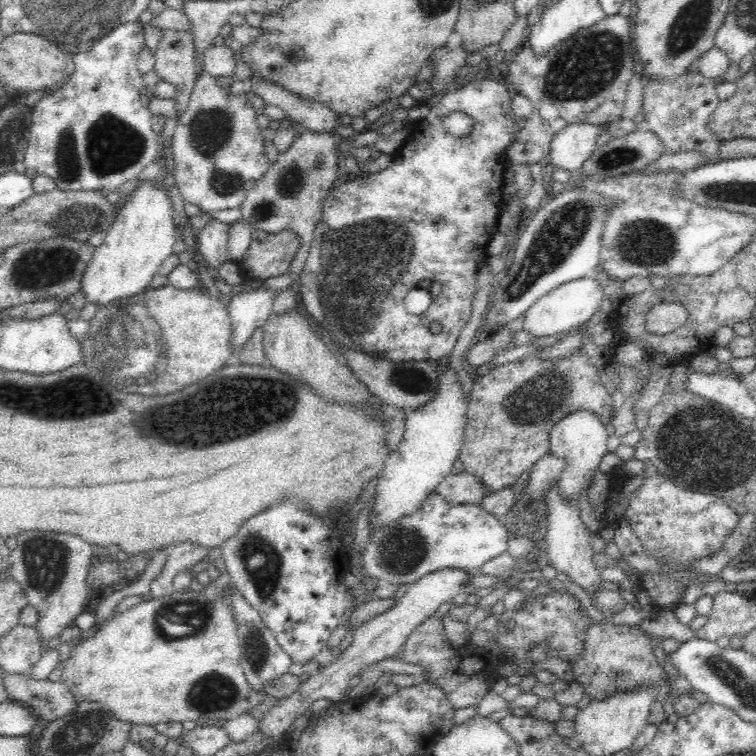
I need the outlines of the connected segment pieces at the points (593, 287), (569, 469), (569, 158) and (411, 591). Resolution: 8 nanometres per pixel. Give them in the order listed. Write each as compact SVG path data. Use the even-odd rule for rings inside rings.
M582 277L565 282L541 296L529 307L523 322L523 328L535 337L552 336L558 332L571 330L589 321L599 311L602 303L603 288L594 277Z
M578 409L561 418L549 432L549 453L566 461L566 467L562 470L556 483L562 496L568 497L577 506L583 490L586 492L595 472L599 470L602 458L607 454L608 432L605 424L594 413L586 409Z
M589 122L570 124L554 134L548 154L549 168L577 173L582 163L594 152L596 140L603 133L605 125Z
M448 567L442 570L428 573L416 582L407 585L405 594L399 598L395 605L386 612L373 616L370 620L362 623L359 628L353 631L353 640L343 651L336 662L331 663L318 672L310 674L310 678L302 683L300 689L290 697L280 699L275 706L264 713L264 718L258 719L258 731L261 734L278 738L285 735L290 725L307 712L308 708L322 698L328 698L332 702L340 702L348 696L350 680L359 675L362 668L373 663L378 663L389 657L394 658L406 642L410 633L430 616L434 615L440 604L451 602L456 594L466 591L465 585L468 580L467 572L456 567Z

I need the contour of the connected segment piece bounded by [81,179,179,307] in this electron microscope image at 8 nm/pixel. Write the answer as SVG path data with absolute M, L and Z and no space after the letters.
M154 179L142 182L123 200L118 218L105 232L104 242L95 248L95 254L84 271L81 290L85 294L86 303L102 307L119 298L144 292L157 274L162 261L173 254L178 229L179 224L169 194L157 188Z

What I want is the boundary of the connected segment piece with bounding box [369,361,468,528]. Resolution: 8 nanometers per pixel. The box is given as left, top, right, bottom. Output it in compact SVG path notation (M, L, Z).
M442 361L437 365L439 371L437 393L426 404L420 405L420 408L405 415L405 429L402 440L398 444L398 450L394 450L388 456L386 466L376 480L376 498L374 498L374 506L372 506L369 516L369 524L375 528L390 526L396 520L414 514L418 510L418 506L422 506L424 498L428 498L432 492L435 492L436 486L451 473L450 470L452 470L454 462L459 459L462 442L464 442L468 400L462 393L462 384L456 377L456 371L447 366L447 361Z

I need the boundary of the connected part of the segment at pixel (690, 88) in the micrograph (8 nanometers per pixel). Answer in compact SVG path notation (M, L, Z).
M695 66L671 81L644 80L643 105L640 109L645 116L643 126L662 141L666 153L695 150L707 154L706 165L717 163L720 161L718 148L722 142L712 129L708 129L708 118L716 110L720 101L716 88L717 84L714 79L700 74Z

